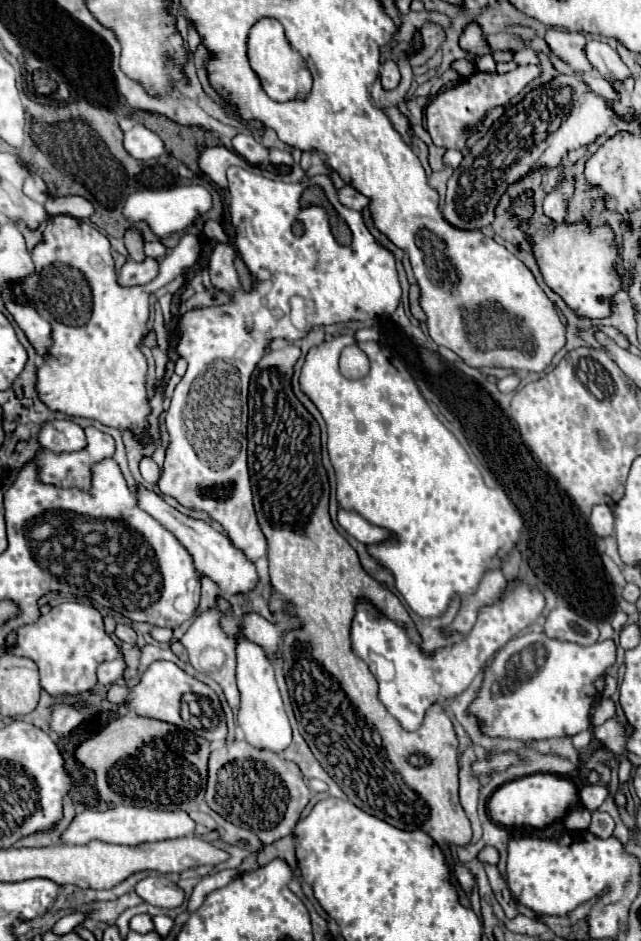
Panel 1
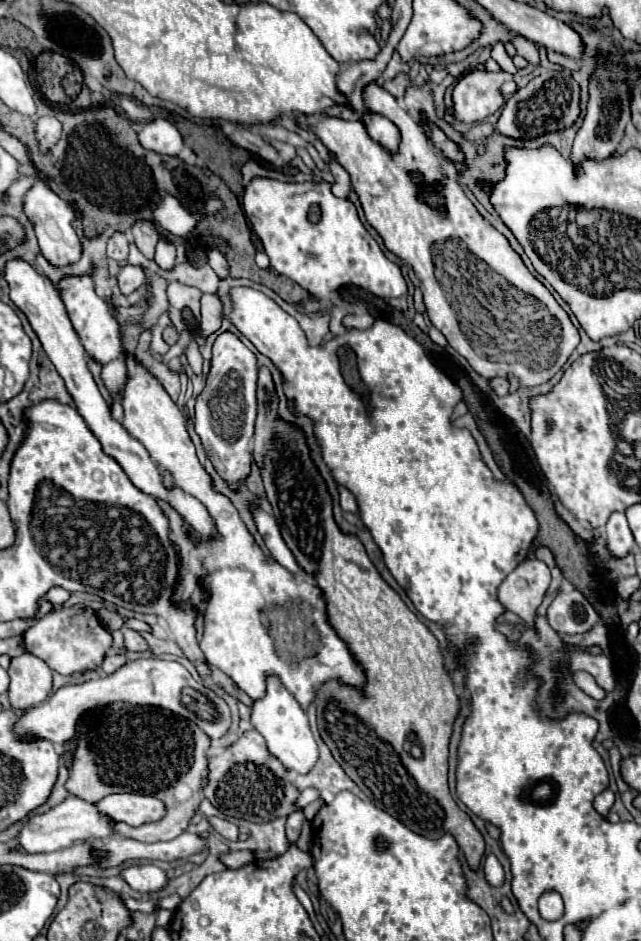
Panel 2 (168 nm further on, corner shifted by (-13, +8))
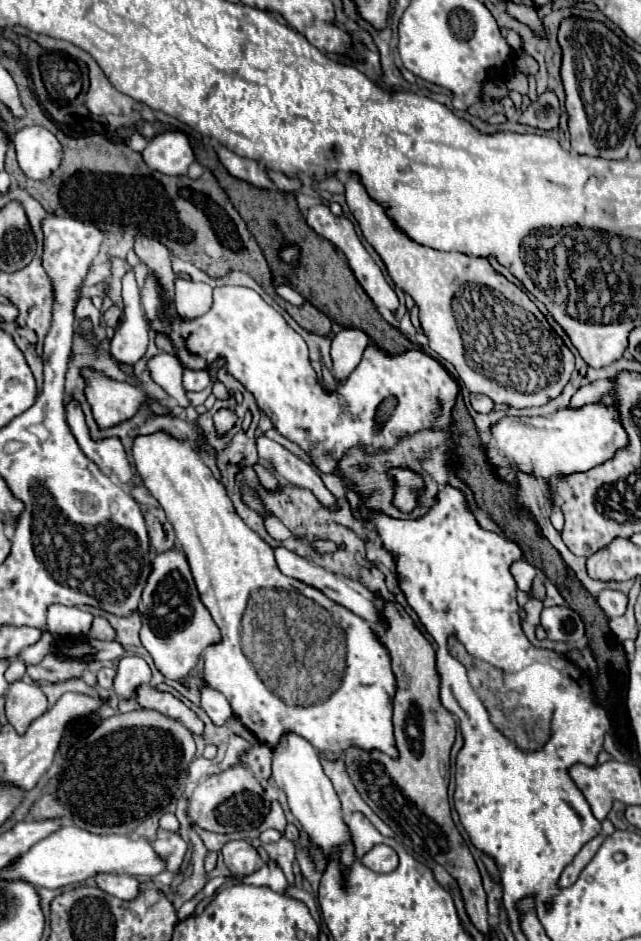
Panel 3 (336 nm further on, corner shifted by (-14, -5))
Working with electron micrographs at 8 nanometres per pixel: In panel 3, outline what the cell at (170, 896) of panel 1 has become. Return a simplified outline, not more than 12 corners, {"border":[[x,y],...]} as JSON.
{"border":[[99,874],[97,886],[121,900],[139,896],[139,880]]}

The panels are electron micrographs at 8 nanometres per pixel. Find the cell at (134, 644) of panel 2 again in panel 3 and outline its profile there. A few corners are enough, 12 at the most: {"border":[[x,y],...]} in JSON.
{"border":[[123,656],[117,666],[115,694],[133,698],[151,680],[141,656]]}

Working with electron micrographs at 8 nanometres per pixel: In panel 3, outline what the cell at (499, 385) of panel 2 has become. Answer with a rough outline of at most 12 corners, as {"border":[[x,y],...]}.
{"border":[[471,394],[475,412],[487,414],[495,408],[493,400],[483,394]]}

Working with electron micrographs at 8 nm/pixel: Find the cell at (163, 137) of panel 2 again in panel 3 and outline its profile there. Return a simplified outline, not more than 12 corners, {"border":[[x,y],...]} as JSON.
{"border":[[183,132],[149,140],[143,160],[157,172],[183,176],[195,158]]}

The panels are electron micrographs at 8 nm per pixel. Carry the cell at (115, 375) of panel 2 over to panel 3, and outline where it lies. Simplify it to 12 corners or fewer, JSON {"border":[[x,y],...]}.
{"border":[[133,272],[123,278],[123,320],[111,354],[133,366],[145,354],[149,328]]}

